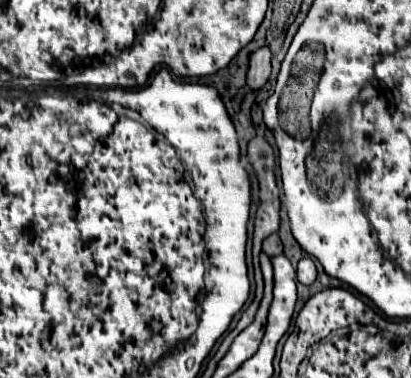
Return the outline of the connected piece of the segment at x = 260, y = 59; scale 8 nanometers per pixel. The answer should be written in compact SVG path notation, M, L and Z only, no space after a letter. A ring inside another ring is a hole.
M260 48L252 54L250 58L250 68L248 68L248 74L246 74L246 84L252 92L258 92L262 90L262 86L268 82L270 78L270 50L268 48Z

